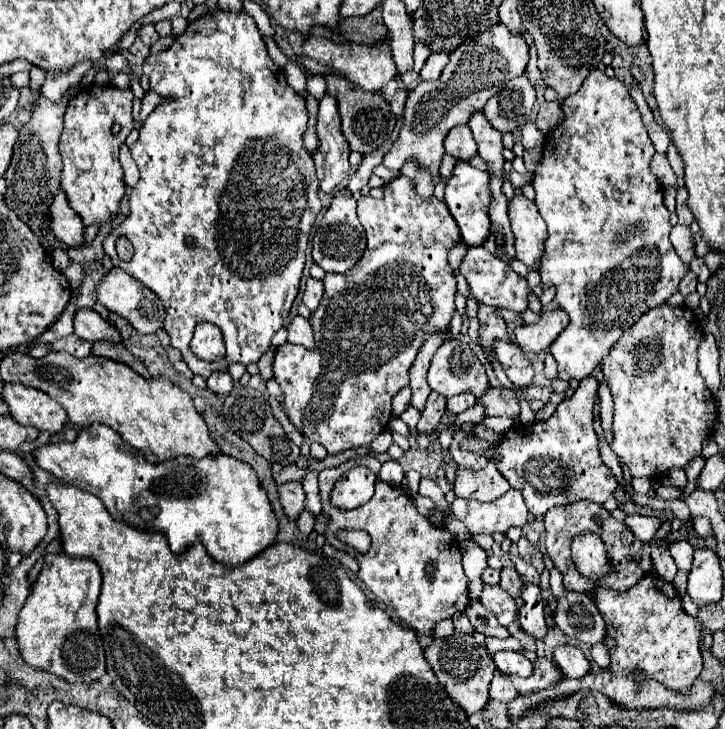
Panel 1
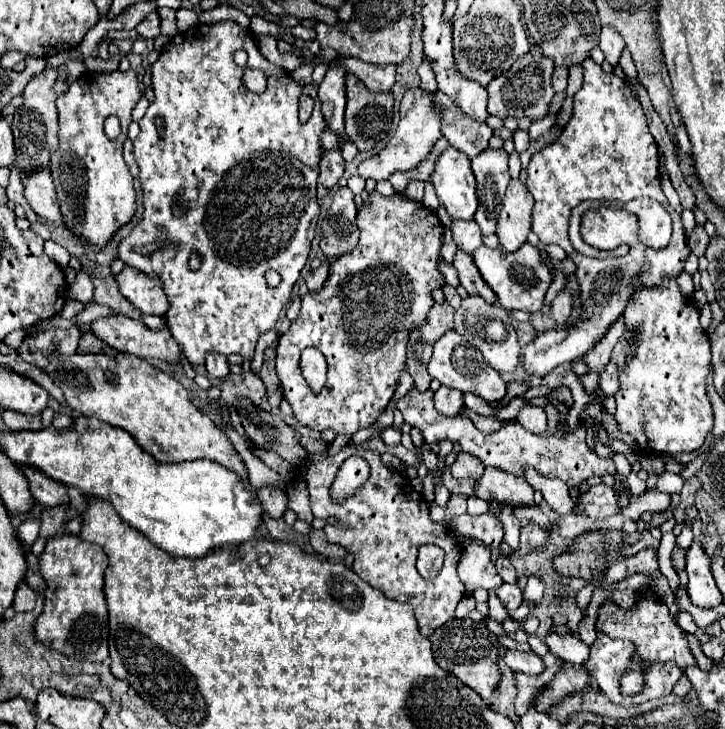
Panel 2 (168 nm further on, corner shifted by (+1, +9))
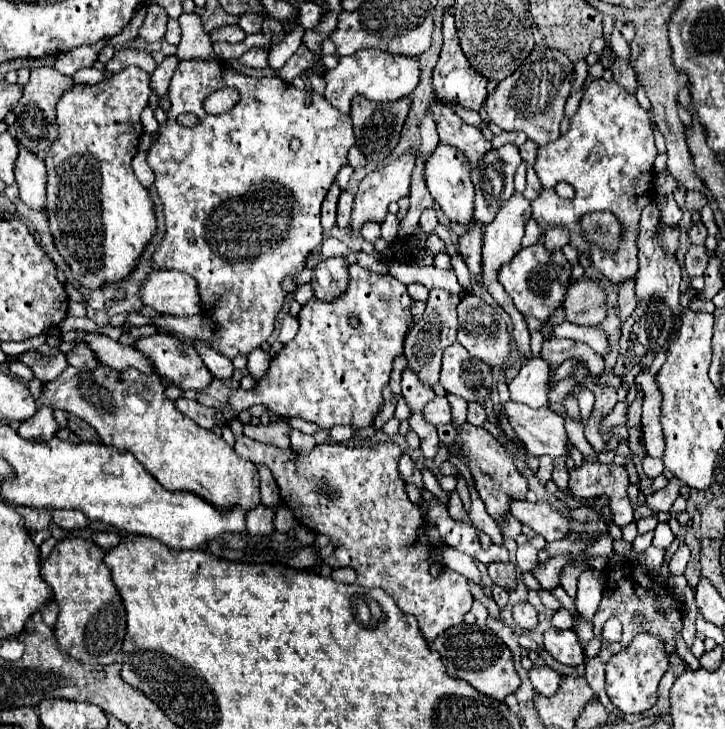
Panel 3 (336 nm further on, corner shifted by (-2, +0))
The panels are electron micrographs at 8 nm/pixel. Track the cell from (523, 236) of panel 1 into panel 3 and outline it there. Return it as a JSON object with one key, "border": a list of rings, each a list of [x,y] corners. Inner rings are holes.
{"border":[[[515,192],[507,202],[501,204],[497,216],[493,218],[493,222],[489,226],[485,226],[485,232],[483,232],[483,284],[489,290],[489,294],[499,302],[499,306],[511,316],[513,322],[517,322],[517,318],[523,318],[523,316],[513,308],[511,296],[507,296],[507,292],[503,292],[503,286],[499,284],[497,274],[499,274],[499,268],[503,264],[507,264],[519,252],[521,238],[525,234],[525,224],[529,222],[529,218],[531,218],[531,204],[523,198],[523,194]]]}

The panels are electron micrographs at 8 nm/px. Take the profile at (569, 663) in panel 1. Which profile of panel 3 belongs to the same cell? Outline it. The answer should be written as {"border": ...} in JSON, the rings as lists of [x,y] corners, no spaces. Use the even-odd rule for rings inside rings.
{"border":[[[549,628],[543,634],[543,648],[565,666],[583,666],[585,656],[583,648],[573,630],[557,630]]]}

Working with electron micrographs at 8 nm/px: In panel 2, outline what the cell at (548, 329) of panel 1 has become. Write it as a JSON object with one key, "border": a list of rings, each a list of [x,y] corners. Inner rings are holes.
{"border":[[[560,291],[558,297],[556,297],[556,299],[552,301],[552,305],[550,305],[550,317],[552,317],[558,325],[562,325],[562,323],[568,321],[570,313],[572,313],[572,297],[570,297],[568,291]]]}

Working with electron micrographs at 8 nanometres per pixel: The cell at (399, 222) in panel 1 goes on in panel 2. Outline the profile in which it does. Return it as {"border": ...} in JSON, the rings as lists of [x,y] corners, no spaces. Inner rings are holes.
{"border":[[[374,191],[370,193],[368,203],[358,207],[358,229],[358,245],[352,253],[346,253],[330,263],[330,275],[320,291],[308,291],[302,297],[300,319],[294,321],[284,335],[280,335],[276,349],[276,373],[298,423],[316,431],[332,429],[336,435],[354,435],[360,429],[372,427],[378,415],[388,407],[400,373],[406,371],[408,335],[424,323],[428,311],[432,309],[432,291],[446,285],[444,275],[438,269],[442,261],[440,247],[444,227],[432,209],[406,197],[404,193],[384,197]],[[304,347],[320,349],[328,361],[328,379],[318,393],[310,389],[300,371],[300,351]]]}

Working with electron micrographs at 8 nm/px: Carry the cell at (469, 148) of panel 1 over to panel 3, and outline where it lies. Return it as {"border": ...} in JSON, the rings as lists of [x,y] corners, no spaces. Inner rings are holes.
{"border":[[[431,100],[429,110],[433,112],[433,118],[437,122],[437,132],[441,142],[461,150],[467,156],[469,164],[475,168],[477,162],[491,150],[491,142],[485,140],[479,128],[465,124],[449,106]]]}

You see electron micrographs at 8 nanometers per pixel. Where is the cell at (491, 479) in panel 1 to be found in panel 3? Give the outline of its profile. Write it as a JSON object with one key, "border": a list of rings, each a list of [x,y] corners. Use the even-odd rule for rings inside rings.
{"border":[[[517,500],[511,506],[511,516],[517,518],[521,524],[531,526],[547,542],[563,540],[569,536],[569,518],[547,502]]]}

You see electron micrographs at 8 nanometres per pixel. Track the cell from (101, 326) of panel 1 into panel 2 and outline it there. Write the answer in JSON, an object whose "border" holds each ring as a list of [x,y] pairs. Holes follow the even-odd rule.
{"border":[[[108,315],[90,323],[90,331],[100,337],[110,347],[132,353],[138,357],[156,357],[168,361],[180,361],[180,345],[172,339],[168,327],[154,331],[144,327],[144,323],[136,319],[128,319],[124,315]]]}

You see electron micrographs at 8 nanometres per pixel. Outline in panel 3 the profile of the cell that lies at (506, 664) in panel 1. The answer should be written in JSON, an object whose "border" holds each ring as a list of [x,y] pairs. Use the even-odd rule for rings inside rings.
{"border":[[[549,666],[533,668],[529,672],[529,678],[533,682],[535,692],[543,694],[543,696],[553,696],[559,690],[559,684],[561,684],[561,676],[555,670],[551,670]]]}

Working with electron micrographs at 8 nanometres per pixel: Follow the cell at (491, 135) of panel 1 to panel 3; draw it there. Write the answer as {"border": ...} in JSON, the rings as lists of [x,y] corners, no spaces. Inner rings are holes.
{"border":[[[445,14],[445,18],[443,18],[443,36],[445,36],[445,42],[443,42],[441,58],[439,58],[435,72],[433,72],[433,90],[441,100],[455,100],[461,106],[477,112],[485,100],[485,94],[487,94],[487,90],[485,90],[487,78],[479,72],[475,72],[475,68],[471,68],[469,60],[465,60],[463,50],[457,40],[457,30],[455,30],[455,22],[453,22],[451,14]]]}

